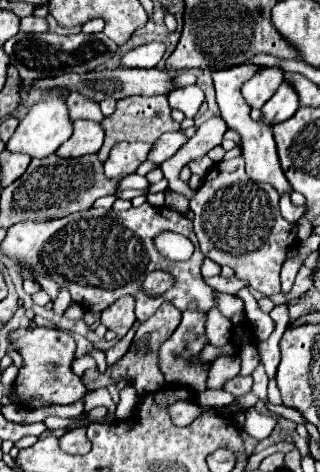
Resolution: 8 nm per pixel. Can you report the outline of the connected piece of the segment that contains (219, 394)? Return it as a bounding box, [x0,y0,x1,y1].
[196,389,236,408]

